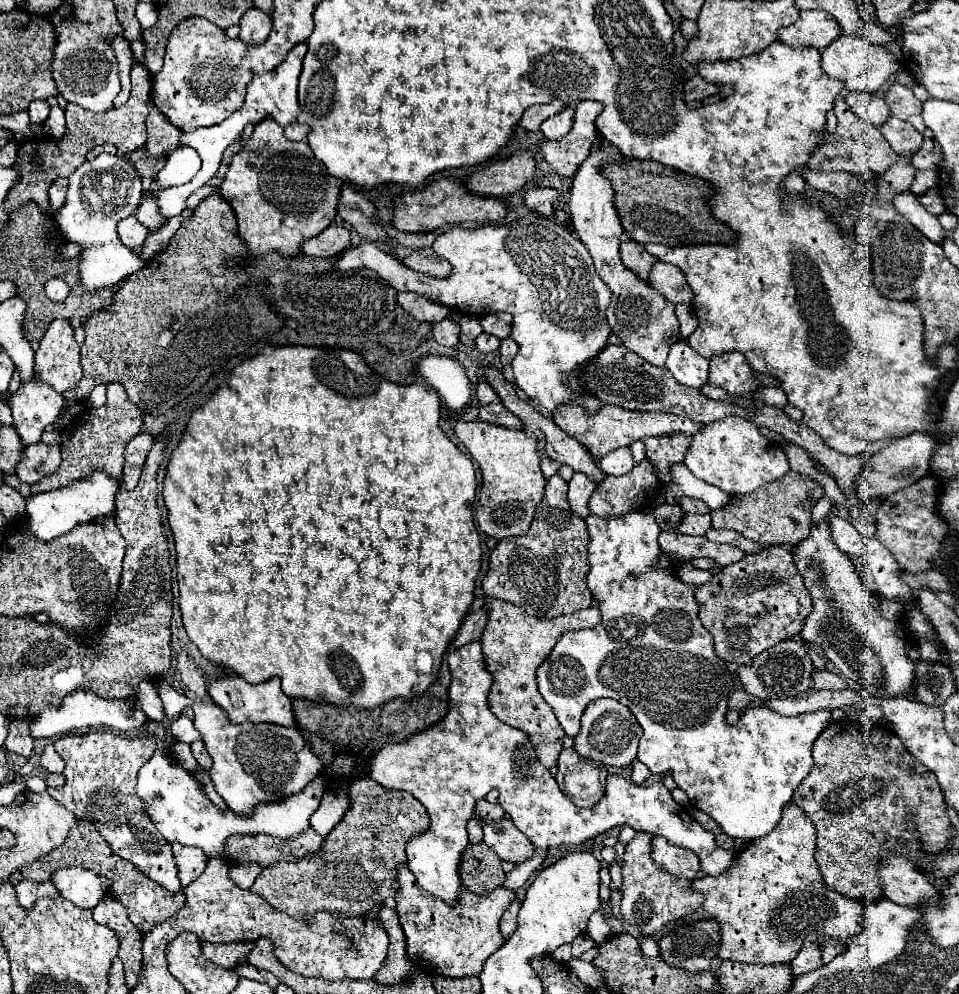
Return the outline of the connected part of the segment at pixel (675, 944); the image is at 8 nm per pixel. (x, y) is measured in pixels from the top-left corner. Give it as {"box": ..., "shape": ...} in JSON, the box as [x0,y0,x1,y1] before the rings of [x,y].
{"box":[659,920,719,972],"shape":[[[715,920],[681,924],[663,936],[659,946],[661,958],[671,966],[691,972],[709,970],[719,948],[719,924]]]}

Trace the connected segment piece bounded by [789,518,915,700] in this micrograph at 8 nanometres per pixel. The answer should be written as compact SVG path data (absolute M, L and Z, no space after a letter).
M813 520L807 538L791 546L789 552L803 576L805 588L813 596L813 612L805 618L799 636L809 644L819 646L847 680L861 684L873 698L911 698L915 686L915 662L905 654L905 632L899 622L881 616L879 598L863 588L851 558L833 542L829 520Z

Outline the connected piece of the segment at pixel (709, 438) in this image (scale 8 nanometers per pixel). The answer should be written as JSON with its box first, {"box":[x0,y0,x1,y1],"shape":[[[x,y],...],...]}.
{"box":[685,418,789,494],"shape":[[[723,418],[719,422],[705,424],[703,430],[693,436],[685,464],[697,478],[721,488],[727,494],[755,492],[763,484],[783,478],[783,474],[789,470],[783,448],[777,442],[761,436],[759,428],[741,418]]]}

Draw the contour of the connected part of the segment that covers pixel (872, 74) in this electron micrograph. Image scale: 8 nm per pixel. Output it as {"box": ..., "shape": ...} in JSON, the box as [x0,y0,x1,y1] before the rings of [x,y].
{"box":[821,34,903,92],"shape":[[[841,34],[837,40],[833,40],[827,48],[821,50],[821,66],[827,76],[839,78],[845,82],[847,90],[863,90],[863,92],[875,92],[881,84],[885,84],[891,76],[903,70],[903,54],[901,46],[897,42],[889,42],[885,46],[871,44],[869,40],[861,36],[847,36]]]}

